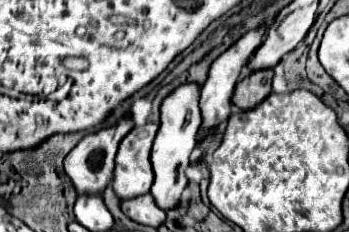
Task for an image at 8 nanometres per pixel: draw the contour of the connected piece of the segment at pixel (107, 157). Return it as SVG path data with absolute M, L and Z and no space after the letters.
M124 117L116 127L100 129L96 133L86 135L64 159L64 171L74 183L74 189L78 193L102 193L108 183L114 177L114 155L118 149L118 143L124 139L124 135L132 129L132 119Z

